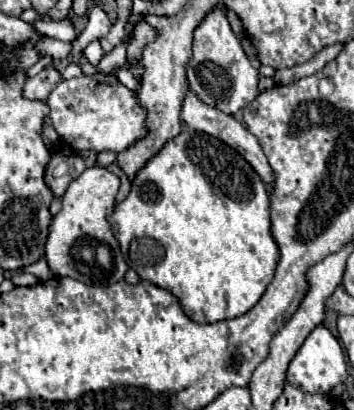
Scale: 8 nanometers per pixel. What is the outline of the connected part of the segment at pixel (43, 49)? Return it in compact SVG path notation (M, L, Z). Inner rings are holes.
M43 37L35 44L34 48L38 50L42 56L52 56L56 65L66 65L66 56L72 48L72 43Z

